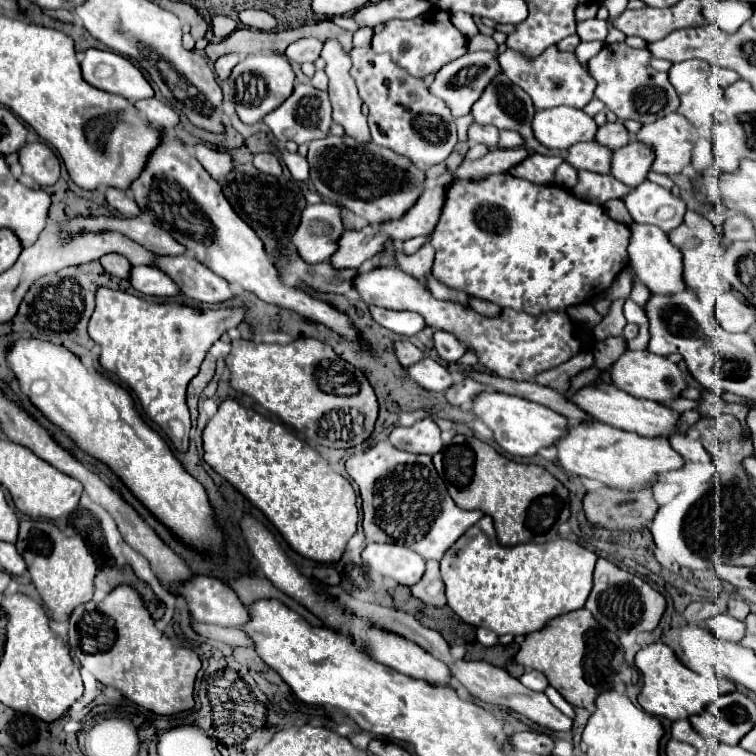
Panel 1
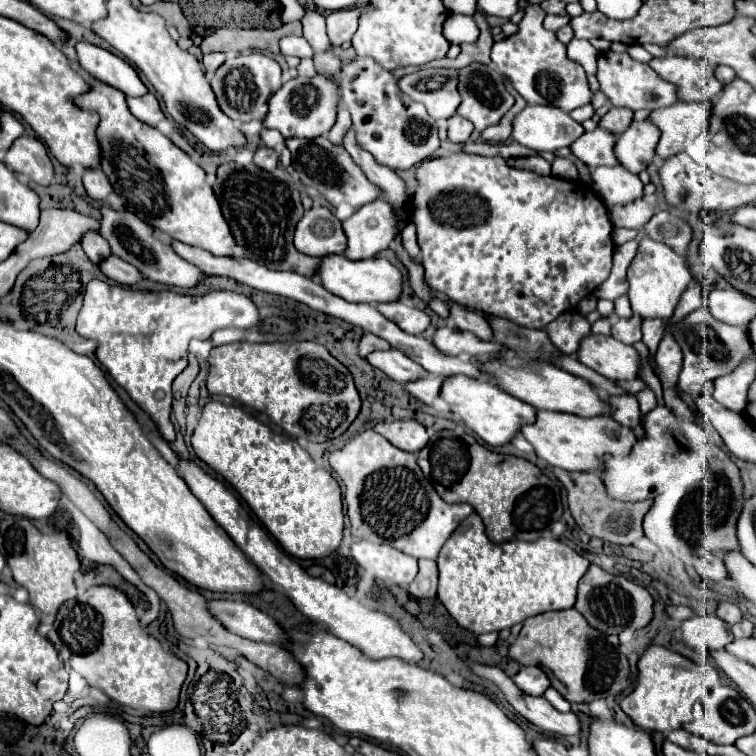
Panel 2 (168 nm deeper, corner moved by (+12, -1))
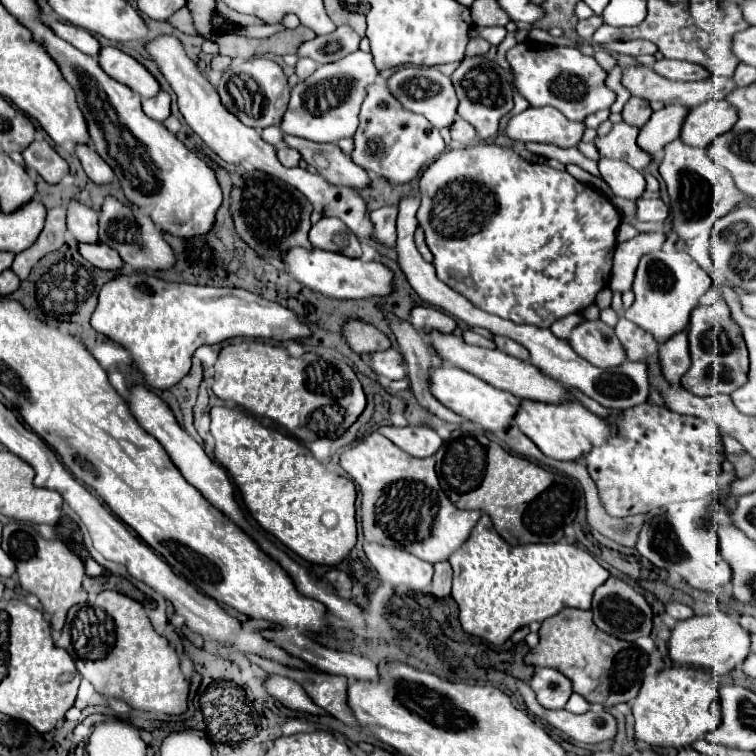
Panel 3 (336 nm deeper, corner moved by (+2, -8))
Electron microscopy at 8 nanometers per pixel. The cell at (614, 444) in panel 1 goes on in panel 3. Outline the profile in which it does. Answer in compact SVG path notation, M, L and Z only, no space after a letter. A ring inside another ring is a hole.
M520 399L520 407L518 407L518 415L514 415L514 423L524 435L528 435L536 443L536 447L546 457L560 461L578 461L596 443L610 441L614 435L614 431L610 431L612 427L606 425L602 417L594 415L582 403L572 399L562 403L538 403L530 399Z

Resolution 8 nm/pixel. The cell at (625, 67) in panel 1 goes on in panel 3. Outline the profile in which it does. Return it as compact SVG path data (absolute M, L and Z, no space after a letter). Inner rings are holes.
M642 65L640 67L626 67L622 83L624 83L624 87L630 89L632 95L642 97L646 101L664 101L666 105L680 103L680 105L686 105L690 109L700 105L700 103L704 103L704 101L710 101L710 99L726 99L730 95L730 91L736 89L734 79L730 79L730 77L716 77L716 75L712 75L710 79L680 83L680 81L668 81L666 77L660 77L654 69L642 67Z

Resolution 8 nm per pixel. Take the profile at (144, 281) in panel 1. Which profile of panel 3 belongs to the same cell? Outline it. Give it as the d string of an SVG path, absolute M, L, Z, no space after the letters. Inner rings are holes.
M78 243L78 249L80 249L80 255L98 269L118 271L122 267L120 255L114 249L106 247L104 243Z

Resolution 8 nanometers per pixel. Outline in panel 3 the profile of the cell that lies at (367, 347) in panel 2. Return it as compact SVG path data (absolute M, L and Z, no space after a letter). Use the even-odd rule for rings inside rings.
M348 319L342 329L342 337L346 339L348 347L354 349L356 353L384 351L390 347L390 339L382 331L378 331L376 327L372 327L370 323L364 323L360 319Z

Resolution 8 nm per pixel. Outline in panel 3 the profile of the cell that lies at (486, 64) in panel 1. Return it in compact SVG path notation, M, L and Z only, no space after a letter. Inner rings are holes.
M418 65L402 67L402 69L394 71L386 83L388 83L390 93L402 103L402 107L406 107L412 113L424 115L434 127L442 129L442 127L450 127L454 123L458 99L456 99L450 79L446 75L442 75L438 69L434 69L434 67L426 69L426 67L418 67Z

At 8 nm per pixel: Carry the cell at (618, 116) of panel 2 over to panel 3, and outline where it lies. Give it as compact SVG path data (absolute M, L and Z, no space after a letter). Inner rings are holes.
M630 97L622 111L624 121L634 127L642 127L650 119L650 115L652 115L652 109L646 103L646 99L636 99L636 97Z

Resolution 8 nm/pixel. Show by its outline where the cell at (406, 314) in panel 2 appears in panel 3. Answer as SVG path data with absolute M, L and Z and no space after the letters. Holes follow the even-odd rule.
M426 305L412 309L410 323L420 333L428 333L430 329L438 329L442 333L452 333L456 329L456 321L450 315L446 315L444 311L436 309L436 307L426 307Z

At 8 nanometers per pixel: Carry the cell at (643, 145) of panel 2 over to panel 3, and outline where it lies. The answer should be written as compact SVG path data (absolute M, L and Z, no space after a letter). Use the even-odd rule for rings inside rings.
M666 105L660 111L654 111L650 121L640 129L638 145L650 155L658 155L666 143L680 137L680 127L688 115L688 107Z

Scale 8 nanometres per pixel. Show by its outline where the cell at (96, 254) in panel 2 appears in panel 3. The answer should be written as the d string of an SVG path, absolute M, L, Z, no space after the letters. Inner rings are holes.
M72 199L66 207L68 231L82 243L98 243L98 213L92 207Z

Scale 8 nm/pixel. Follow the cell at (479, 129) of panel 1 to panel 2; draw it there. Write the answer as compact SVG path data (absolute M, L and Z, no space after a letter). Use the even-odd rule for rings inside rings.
M454 114L448 120L448 140L452 140L452 142L468 142L468 138L472 136L472 132L474 132L472 122L464 120L462 116Z

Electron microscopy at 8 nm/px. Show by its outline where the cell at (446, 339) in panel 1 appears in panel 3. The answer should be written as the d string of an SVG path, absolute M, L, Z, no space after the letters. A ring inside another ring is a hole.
M464 331L464 341L466 343L470 343L470 345L480 345L480 347L486 347L486 349L494 349L496 345L494 345L494 341L490 341L490 339L486 339L486 337L482 337L482 335L478 335L478 333L474 333L474 331Z

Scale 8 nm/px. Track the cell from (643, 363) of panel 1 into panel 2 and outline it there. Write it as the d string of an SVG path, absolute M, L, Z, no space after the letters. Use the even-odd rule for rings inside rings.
M594 334L582 340L578 360L608 380L634 380L644 366L634 346Z

